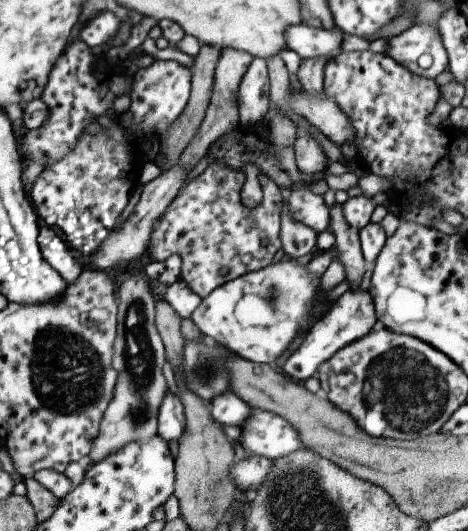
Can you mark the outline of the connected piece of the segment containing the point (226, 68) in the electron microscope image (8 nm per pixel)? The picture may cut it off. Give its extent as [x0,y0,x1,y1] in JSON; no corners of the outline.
[181,46,252,166]

